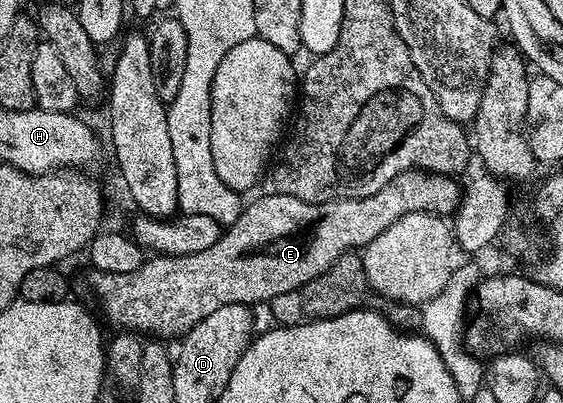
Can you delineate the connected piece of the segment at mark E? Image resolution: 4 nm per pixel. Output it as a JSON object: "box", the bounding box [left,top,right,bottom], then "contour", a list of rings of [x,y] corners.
{"box":[90,170,461,340],"contour":[[[410,170],[401,176],[397,176],[389,184],[385,184],[385,188],[381,188],[381,192],[364,198],[334,198],[328,202],[306,202],[305,200],[297,200],[297,196],[270,192],[271,194],[257,199],[256,202],[248,201],[244,205],[243,211],[237,216],[237,220],[224,229],[223,235],[219,237],[217,244],[213,244],[213,248],[204,248],[202,252],[193,252],[189,256],[169,256],[168,254],[151,256],[143,261],[141,268],[137,268],[137,272],[114,274],[113,272],[101,272],[100,270],[92,269],[90,271],[91,290],[95,293],[95,298],[99,301],[99,306],[103,309],[104,316],[113,325],[119,326],[115,328],[120,331],[144,332],[143,330],[148,330],[151,333],[148,335],[154,336],[156,339],[175,340],[189,333],[197,324],[201,324],[201,320],[205,320],[205,316],[217,312],[217,308],[225,308],[225,304],[241,304],[242,306],[253,307],[256,302],[270,303],[275,296],[279,296],[283,292],[302,291],[303,286],[309,284],[309,280],[321,276],[321,272],[325,272],[341,255],[362,251],[364,246],[369,245],[373,240],[377,240],[377,236],[381,236],[381,232],[385,228],[389,228],[389,224],[393,224],[393,220],[401,220],[401,216],[405,216],[409,212],[421,212],[424,210],[430,214],[440,216],[454,215],[455,211],[459,209],[461,197],[461,186],[458,186],[455,182],[458,181],[450,174],[430,174],[428,170]]]}

